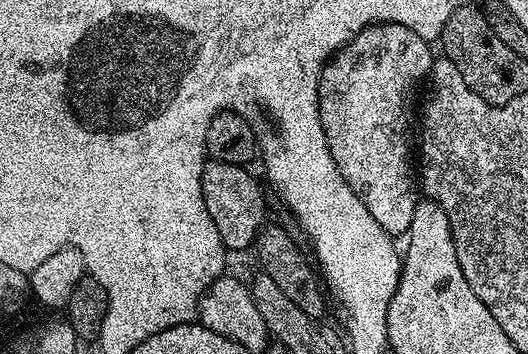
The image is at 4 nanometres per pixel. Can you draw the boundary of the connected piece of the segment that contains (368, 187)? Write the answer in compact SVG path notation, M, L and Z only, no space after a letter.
M398 23L367 25L358 35L354 35L354 39L350 39L350 43L343 45L334 56L328 58L327 65L320 73L320 118L326 135L326 143L330 147L330 155L344 182L351 187L358 199L362 199L366 211L374 215L374 223L378 223L378 227L382 227L382 231L390 235L407 234L410 223L414 220L414 207L418 200L418 181L414 176L414 145L413 142L412 145L408 142L408 81L420 81L423 77L425 80L431 74L434 64L432 48L430 42L422 39L422 35L414 35L410 27L402 27Z

